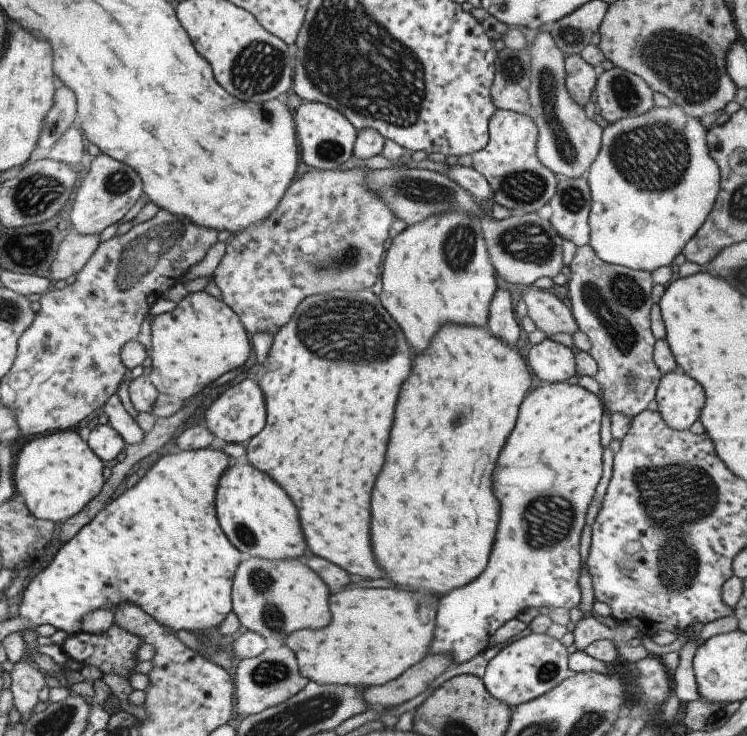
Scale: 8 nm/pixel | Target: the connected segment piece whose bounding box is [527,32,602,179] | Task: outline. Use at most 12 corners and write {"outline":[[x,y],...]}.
{"outline":[[548,32],[527,47],[535,153],[551,173],[584,177],[602,129],[564,84]]}

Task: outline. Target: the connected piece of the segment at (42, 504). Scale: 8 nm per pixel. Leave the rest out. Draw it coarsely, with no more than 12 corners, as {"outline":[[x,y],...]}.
{"outline":[[77,431],[33,438],[12,480],[27,511],[63,523],[103,487]]}

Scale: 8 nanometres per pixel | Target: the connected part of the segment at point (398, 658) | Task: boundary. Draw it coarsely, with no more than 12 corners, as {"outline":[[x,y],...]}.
{"outline":[[349,588],[283,640],[298,674],[371,687],[428,652],[438,598]]}

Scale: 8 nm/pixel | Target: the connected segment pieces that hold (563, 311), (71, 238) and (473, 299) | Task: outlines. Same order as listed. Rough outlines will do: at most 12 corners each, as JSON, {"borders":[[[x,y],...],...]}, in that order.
{"borders":[[[523,286],[526,316],[547,336],[578,330],[559,298]],[[72,229],[60,241],[51,284],[81,271],[98,248],[97,235]],[[475,216],[408,225],[378,296],[415,354],[486,327],[497,282]]]}

